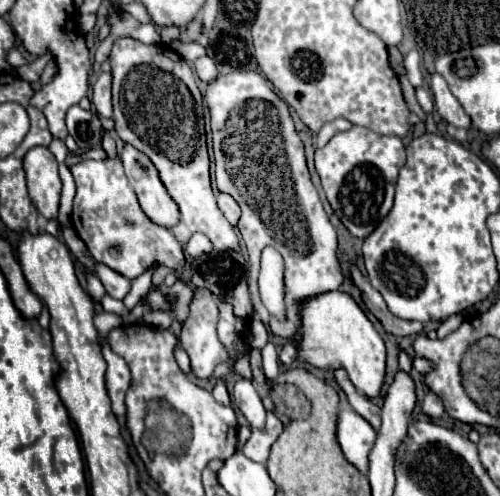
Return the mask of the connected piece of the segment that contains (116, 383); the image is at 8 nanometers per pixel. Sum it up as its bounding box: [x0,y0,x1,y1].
[102,345,130,417]

